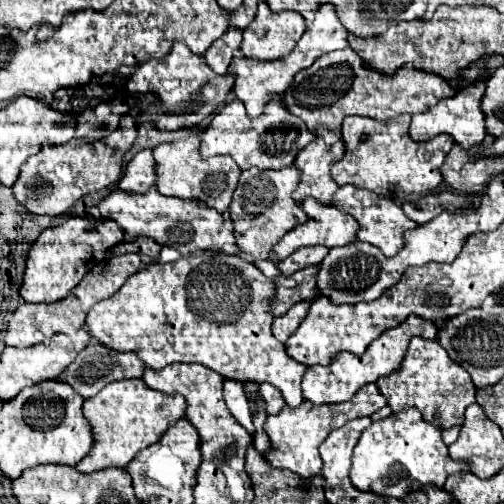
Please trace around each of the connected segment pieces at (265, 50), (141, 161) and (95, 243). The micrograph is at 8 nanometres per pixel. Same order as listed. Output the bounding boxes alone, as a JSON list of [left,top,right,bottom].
[[240,2,306,60],[118,150,156,194],[20,216,124,302]]

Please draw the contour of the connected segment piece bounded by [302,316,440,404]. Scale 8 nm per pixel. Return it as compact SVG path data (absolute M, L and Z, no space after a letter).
M408 316L404 324L386 330L382 336L372 340L368 350L362 356L356 356L352 352L342 352L336 356L336 360L330 366L316 366L308 368L304 380L302 380L302 394L312 400L314 404L330 404L330 402L344 402L350 400L358 388L362 388L368 382L376 382L380 376L392 374L396 368L402 366L406 348L410 344L412 336L422 336L426 340L436 340L438 338L438 326L432 320L420 318L420 316Z

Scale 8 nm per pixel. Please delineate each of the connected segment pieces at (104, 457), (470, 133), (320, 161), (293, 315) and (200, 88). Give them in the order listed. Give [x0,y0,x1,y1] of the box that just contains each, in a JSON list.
[[76,380,186,472],[412,80,486,148],[292,136,346,204],[272,300,312,342],[128,44,236,130]]

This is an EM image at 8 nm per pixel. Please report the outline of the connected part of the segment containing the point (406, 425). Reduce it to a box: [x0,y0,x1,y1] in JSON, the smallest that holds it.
[350,408,470,498]

